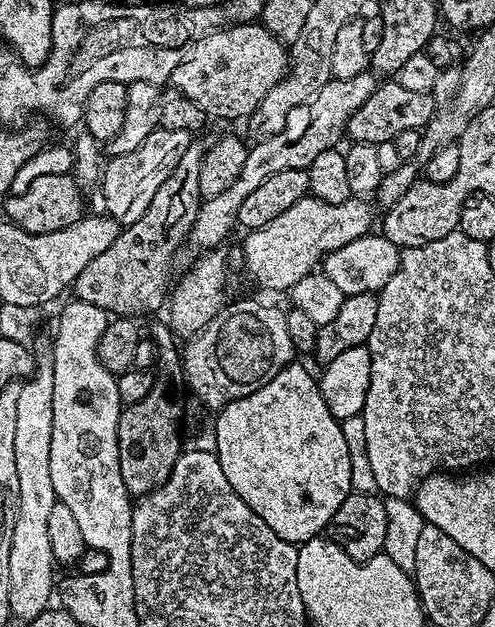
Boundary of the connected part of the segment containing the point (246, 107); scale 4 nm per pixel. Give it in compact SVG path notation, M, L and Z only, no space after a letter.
M260 22L234 23L232 27L221 27L218 31L206 31L182 50L179 65L173 70L171 87L195 101L210 120L244 120L288 70L286 44Z

